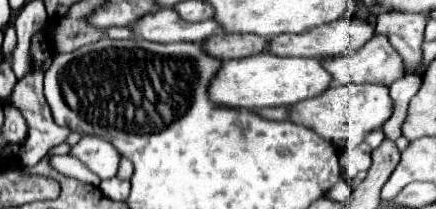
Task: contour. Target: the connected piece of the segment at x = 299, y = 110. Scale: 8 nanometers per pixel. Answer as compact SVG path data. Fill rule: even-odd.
M345 85L329 87L321 97L311 97L309 101L299 101L289 107L289 121L313 129L325 141L331 141L336 147L357 147L363 137L375 129L381 129L383 123L391 117L393 101L385 85Z

